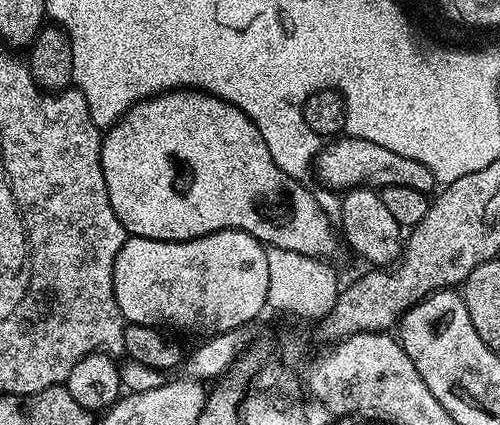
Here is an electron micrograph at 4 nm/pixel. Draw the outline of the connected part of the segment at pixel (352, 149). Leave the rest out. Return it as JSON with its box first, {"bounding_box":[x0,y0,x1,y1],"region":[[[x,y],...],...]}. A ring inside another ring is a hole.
{"bounding_box":[314,134,436,194],"region":[[[351,134],[337,137],[321,149],[314,163],[314,172],[318,174],[323,187],[338,192],[357,188],[406,186],[428,194],[436,186],[433,174],[424,164],[391,152],[390,148],[375,144],[369,138],[356,138]]]}

